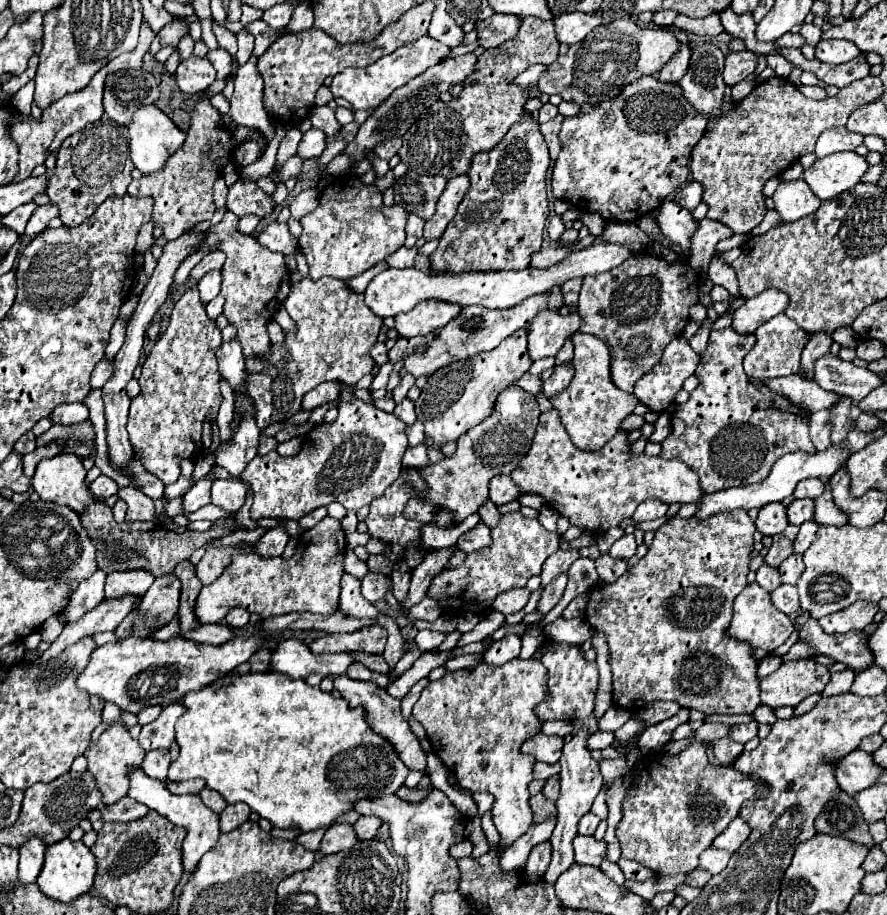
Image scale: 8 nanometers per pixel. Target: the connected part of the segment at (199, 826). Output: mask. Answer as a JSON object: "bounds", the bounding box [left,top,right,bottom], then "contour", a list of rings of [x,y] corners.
{"bounds":[128,770,220,872],"contour":[[[132,770],[130,772],[130,790],[128,796],[146,804],[148,808],[154,808],[160,816],[168,818],[170,822],[184,826],[186,828],[186,838],[182,842],[182,862],[184,862],[184,870],[194,872],[198,860],[216,844],[220,830],[218,830],[218,814],[212,812],[210,808],[204,806],[204,802],[198,796],[174,796],[166,790],[166,786],[154,778],[148,778],[144,772],[140,770]]]}

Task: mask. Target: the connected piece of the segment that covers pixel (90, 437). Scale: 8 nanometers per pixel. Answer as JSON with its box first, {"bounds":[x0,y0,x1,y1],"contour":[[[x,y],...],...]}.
{"bounds":[36,420,94,458],"contour":[[[90,420],[80,422],[80,424],[72,424],[72,426],[52,426],[36,442],[38,442],[38,446],[44,446],[50,440],[68,438],[68,436],[70,436],[70,440],[68,440],[66,452],[74,452],[74,454],[84,456],[84,458],[94,452],[94,428],[92,428]]]}

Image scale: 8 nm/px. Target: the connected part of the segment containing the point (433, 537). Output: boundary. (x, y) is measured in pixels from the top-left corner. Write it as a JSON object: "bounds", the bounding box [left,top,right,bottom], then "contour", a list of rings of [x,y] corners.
{"bounds":[420,512,480,550],"contour":[[[476,512],[468,516],[462,524],[454,524],[454,526],[436,526],[436,524],[426,524],[426,526],[420,528],[422,544],[424,544],[426,550],[440,550],[440,548],[454,546],[462,532],[472,529],[480,521],[480,516],[478,512]]]}

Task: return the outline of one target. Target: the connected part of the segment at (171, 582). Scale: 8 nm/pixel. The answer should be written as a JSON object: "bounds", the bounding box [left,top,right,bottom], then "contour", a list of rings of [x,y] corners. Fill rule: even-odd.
{"bounds":[132,574,180,638],"contour":[[[174,574],[156,578],[148,592],[142,596],[140,620],[132,636],[148,638],[148,630],[154,632],[168,626],[178,612],[178,600],[180,600],[180,582],[176,580]],[[142,616],[146,624],[142,622]]]}

